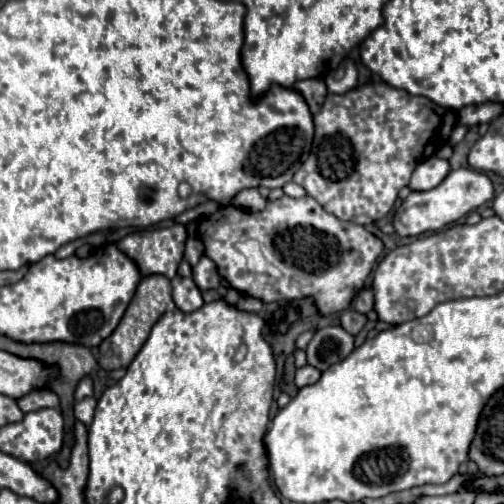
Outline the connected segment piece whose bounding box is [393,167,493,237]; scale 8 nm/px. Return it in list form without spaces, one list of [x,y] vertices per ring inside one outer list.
[[[453,169],[437,187],[429,191],[411,191],[407,199],[403,199],[401,207],[393,215],[395,233],[401,237],[415,237],[427,231],[439,231],[451,223],[461,221],[465,215],[475,211],[479,205],[487,203],[493,197],[491,179],[485,173],[475,169]]]

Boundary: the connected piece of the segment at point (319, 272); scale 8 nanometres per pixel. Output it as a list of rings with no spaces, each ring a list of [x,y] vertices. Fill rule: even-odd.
[[[287,195],[275,201],[267,199],[267,207],[259,213],[245,213],[231,205],[221,207],[213,215],[201,219],[199,235],[205,245],[205,255],[215,261],[221,277],[233,289],[243,295],[259,297],[265,303],[311,295],[323,315],[337,313],[351,305],[353,295],[363,287],[383,251],[383,243],[365,231],[365,227],[337,219],[309,195],[301,199]],[[245,239],[257,239],[263,243],[263,253],[267,261],[279,269],[279,277],[255,275],[245,269],[241,271],[241,255],[233,245]]]

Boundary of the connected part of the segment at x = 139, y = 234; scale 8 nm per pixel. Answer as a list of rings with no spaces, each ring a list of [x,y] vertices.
[[[185,225],[145,229],[125,235],[117,247],[139,267],[141,275],[165,275],[173,279],[185,251]]]

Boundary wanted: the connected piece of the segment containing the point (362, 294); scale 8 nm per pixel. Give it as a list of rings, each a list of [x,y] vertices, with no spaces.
[[[363,289],[359,291],[357,299],[355,299],[355,309],[359,313],[369,313],[373,309],[373,291],[371,289]]]

